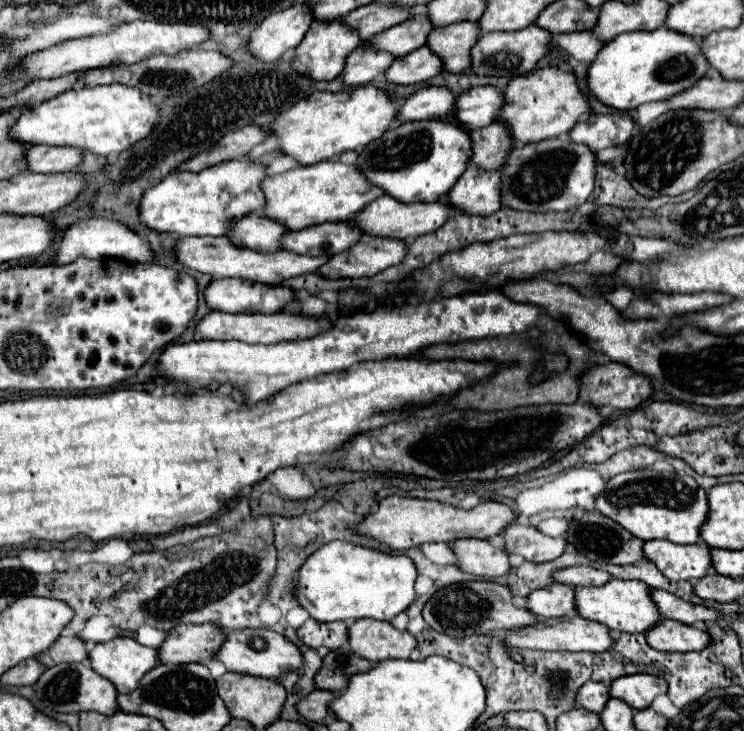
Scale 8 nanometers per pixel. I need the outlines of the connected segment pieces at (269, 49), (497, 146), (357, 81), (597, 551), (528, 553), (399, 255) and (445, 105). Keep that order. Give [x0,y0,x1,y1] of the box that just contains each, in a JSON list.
[[247,4,313,62],[469,122,513,170],[339,48,393,86],[567,510,645,564],[503,522,567,562],[317,234,405,280],[397,86,455,124]]

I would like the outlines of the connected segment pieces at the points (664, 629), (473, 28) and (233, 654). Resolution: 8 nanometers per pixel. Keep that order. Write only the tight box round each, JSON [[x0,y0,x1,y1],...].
[[647,620,713,652],[427,22,481,74],[215,628,303,680]]

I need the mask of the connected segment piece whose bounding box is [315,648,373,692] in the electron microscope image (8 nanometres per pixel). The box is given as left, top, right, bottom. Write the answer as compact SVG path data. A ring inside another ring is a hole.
M347 648L331 650L323 658L323 666L315 676L315 684L321 690L331 690L331 692L343 692L347 688L347 682L353 674L367 672L371 670L371 662L357 656L355 652Z

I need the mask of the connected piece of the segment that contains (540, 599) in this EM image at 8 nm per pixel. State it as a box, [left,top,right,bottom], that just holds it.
[527,584,575,618]

